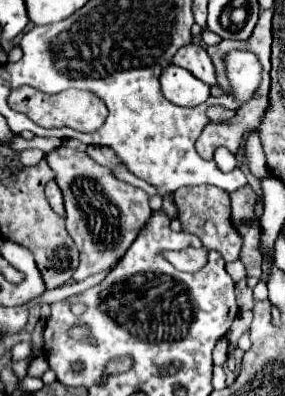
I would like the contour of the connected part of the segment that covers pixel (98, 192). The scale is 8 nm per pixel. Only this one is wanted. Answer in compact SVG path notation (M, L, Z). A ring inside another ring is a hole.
M58 147L46 153L46 161L56 175L56 183L64 195L66 229L80 251L80 265L74 281L82 281L94 273L108 271L122 259L128 247L138 237L140 227L150 217L148 195L128 183L118 181L106 167L70 147Z

